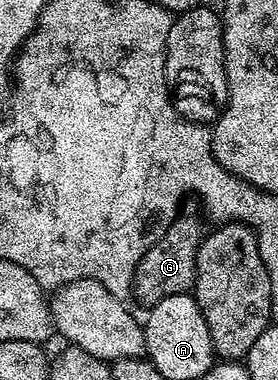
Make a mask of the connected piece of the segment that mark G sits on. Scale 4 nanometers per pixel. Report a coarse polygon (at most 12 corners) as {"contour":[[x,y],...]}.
{"contour":[[182,215],[140,259],[143,307],[193,290],[204,229]]}

